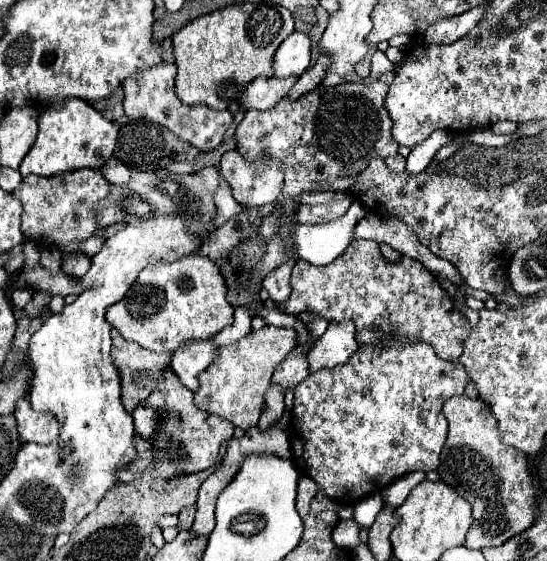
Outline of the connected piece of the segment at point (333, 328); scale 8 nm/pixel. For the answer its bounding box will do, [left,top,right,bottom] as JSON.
[307,321,359,371]

